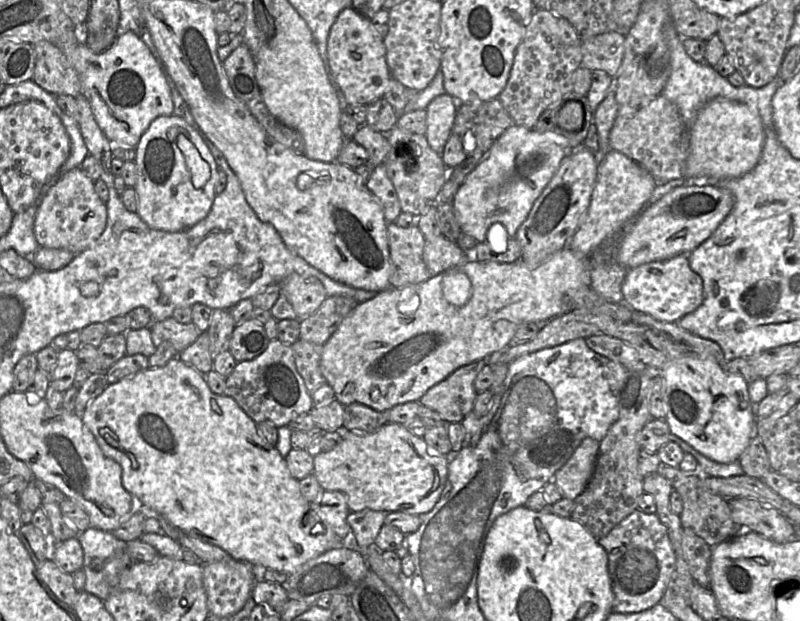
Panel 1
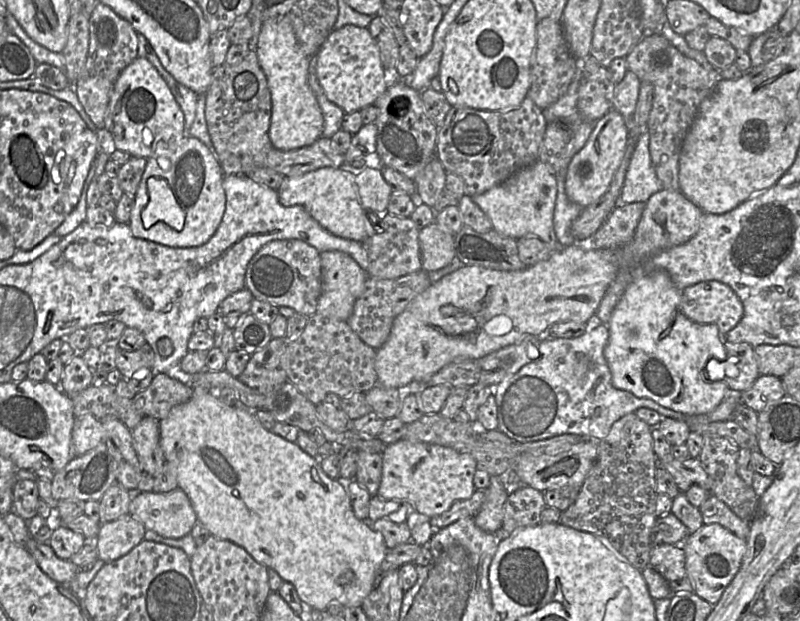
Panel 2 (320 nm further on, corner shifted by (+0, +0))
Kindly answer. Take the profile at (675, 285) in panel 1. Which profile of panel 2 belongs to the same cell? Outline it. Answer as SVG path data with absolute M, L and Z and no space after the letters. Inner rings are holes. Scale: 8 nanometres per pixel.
M703 281L681 291L682 313L699 324L715 324L725 336L742 319L744 308L736 293L718 281Z

